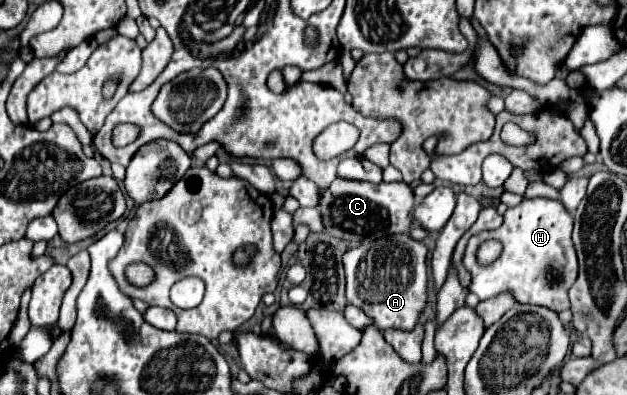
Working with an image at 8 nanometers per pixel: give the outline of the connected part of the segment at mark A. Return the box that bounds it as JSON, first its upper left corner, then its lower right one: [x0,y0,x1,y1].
[343,234,427,330]

